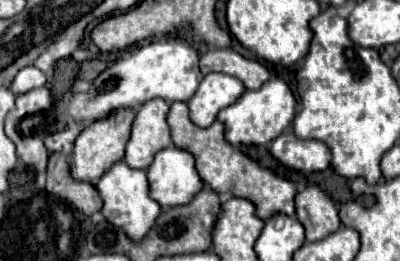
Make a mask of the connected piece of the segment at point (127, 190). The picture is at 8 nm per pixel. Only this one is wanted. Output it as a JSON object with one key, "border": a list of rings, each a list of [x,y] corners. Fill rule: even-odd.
{"border":[[[116,162],[98,180],[96,188],[104,200],[102,214],[106,216],[106,220],[122,228],[132,240],[144,238],[144,234],[154,226],[154,220],[160,214],[160,204],[154,198],[150,198],[150,182],[144,170],[132,170],[126,162]]]}

